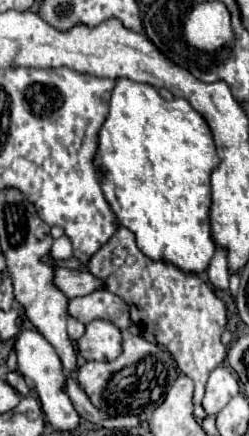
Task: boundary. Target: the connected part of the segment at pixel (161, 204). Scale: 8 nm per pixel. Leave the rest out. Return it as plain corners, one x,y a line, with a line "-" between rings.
117,79
111,93
109,115
99,131
97,153
93,159
101,173
103,195
115,213
119,225
131,229
137,237
137,247
151,259
163,259
187,273
201,273
207,269
215,241
211,235
209,207
211,207
211,171
219,165
215,143
205,119
189,105
187,99
171,99
169,103
155,87

